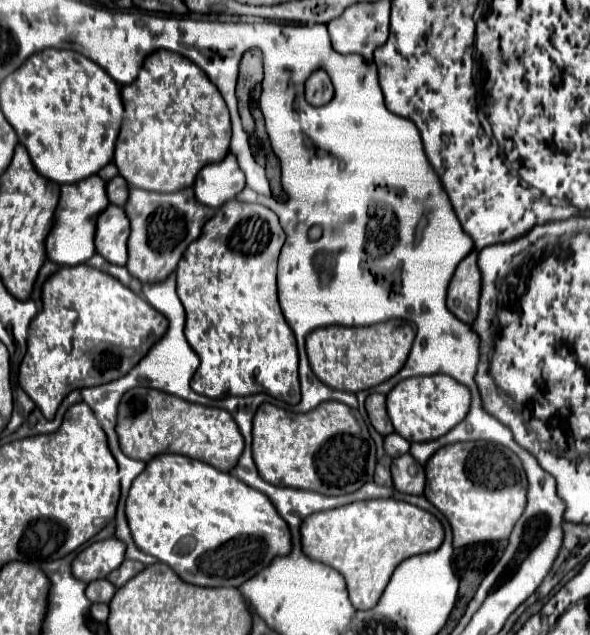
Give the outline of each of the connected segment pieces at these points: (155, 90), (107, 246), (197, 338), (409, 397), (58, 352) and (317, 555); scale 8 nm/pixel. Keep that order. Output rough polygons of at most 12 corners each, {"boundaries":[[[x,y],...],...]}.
{"boundaries":[[[156,50],[119,85],[114,164],[176,192],[230,146],[226,102]],[[110,204],[96,220],[96,252],[112,264],[128,260],[130,222]],[[230,200],[176,270],[190,382],[300,402],[284,238]],[[446,374],[400,380],[386,396],[410,442],[464,420],[470,392]],[[88,264],[42,284],[18,384],[52,420],[168,328]],[[378,498],[312,514],[308,558],[370,610],[394,568],[438,548],[418,506]]]}

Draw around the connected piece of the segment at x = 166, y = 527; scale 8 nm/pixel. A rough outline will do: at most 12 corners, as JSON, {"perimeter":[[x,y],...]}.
{"perimeter":[[182,454],[136,476],[142,552],[240,586],[292,548],[268,496]]}

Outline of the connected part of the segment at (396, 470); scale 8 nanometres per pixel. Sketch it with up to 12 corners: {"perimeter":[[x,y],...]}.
{"perimeter":[[410,454],[392,460],[394,490],[424,492],[424,466]]}

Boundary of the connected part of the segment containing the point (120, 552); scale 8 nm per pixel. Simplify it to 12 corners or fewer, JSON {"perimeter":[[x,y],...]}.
{"perimeter":[[118,538],[86,546],[72,562],[82,582],[106,578],[124,560]]}

